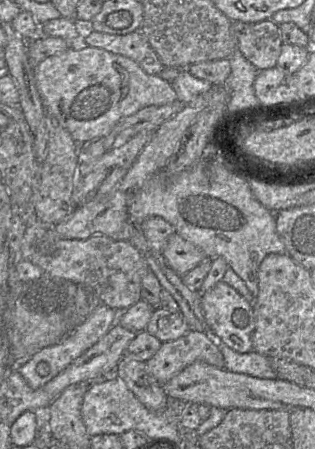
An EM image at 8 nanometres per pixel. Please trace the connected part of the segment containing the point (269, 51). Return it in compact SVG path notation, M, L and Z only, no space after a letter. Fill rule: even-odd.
M271 18L246 24L238 36L238 49L259 70L277 66L282 44L279 25Z

